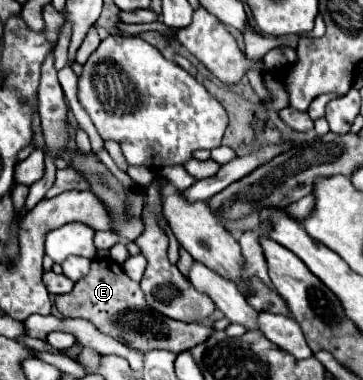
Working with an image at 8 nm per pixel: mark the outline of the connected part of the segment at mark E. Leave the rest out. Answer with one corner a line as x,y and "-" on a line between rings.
96,259
90,265
90,273
82,277
76,287
66,295
56,295
56,309
64,317
80,317
90,321
100,333
124,343
134,351
154,351
166,349
174,353
190,351
192,347
204,343
212,333
210,323
182,323
162,313
156,313
144,299
144,293
136,281
126,277
122,267
112,259

